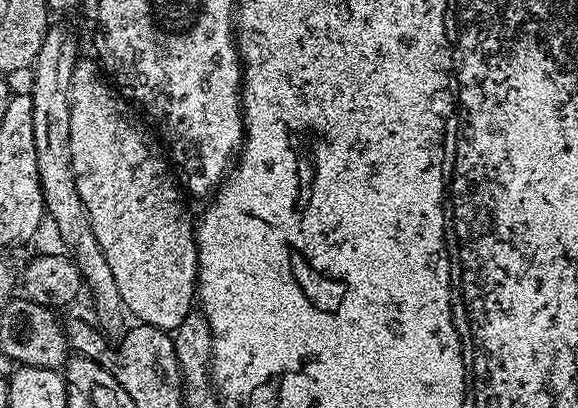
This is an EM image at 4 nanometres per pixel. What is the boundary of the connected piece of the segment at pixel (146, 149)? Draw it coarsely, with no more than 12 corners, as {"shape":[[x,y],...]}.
{"shape":[[71,74],[71,170],[134,321],[195,308],[195,220],[158,137]]}

